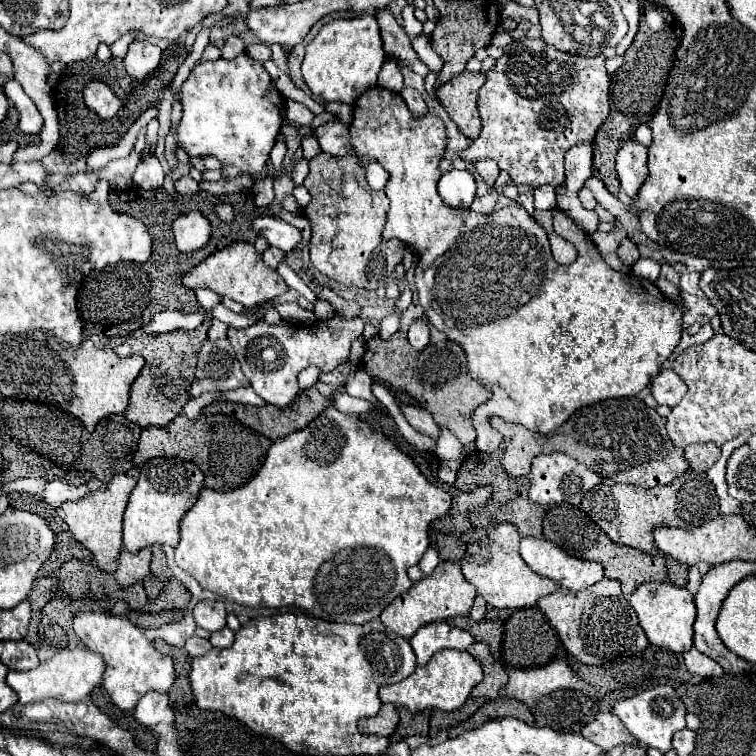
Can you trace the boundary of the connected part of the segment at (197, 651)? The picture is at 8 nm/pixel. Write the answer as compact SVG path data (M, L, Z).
M193 636L193 638L189 638L187 642L185 642L185 650L189 652L189 656L203 656L203 654L207 654L209 650L211 650L211 642L209 640L203 640L203 638L199 638L199 636Z

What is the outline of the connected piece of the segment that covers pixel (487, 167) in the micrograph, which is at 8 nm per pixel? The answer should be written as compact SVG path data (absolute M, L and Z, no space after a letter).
M493 160L475 162L475 168L477 168L477 172L483 176L483 180L485 180L487 184L493 184L493 182L497 180L497 176L499 176L499 166L497 166L497 162L493 162Z

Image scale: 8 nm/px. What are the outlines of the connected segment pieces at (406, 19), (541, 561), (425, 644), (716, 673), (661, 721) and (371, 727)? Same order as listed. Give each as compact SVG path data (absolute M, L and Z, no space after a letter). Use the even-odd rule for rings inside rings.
M407 4L407 6L403 8L403 12L401 12L401 16L403 16L403 28L405 28L405 32L409 34L409 38L421 34L421 30L423 30L423 24L413 16L413 8L415 8L413 4Z
M523 538L521 558L539 576L547 576L571 592L587 590L603 578L603 566L589 560L577 560L543 538Z
M435 622L419 628L419 632L411 638L411 646L417 656L417 664L425 666L433 654L453 648L453 650L467 650L473 644L473 636L465 630L451 628L445 622Z
M695 648L687 650L683 654L683 658L685 658L685 666L691 674L697 674L697 676L703 676L703 678L719 678L723 674L723 670L717 662L713 662L709 656L697 652Z
M663 684L663 686L655 686L651 690L645 690L641 694L637 694L637 696L619 700L613 706L613 714L621 718L625 728L637 738L639 744L653 746L653 748L657 748L657 750L661 750L665 754L665 752L669 752L673 748L671 746L673 734L685 728L687 708L685 708L683 700L677 696L675 688L669 686L669 684Z
M383 704L377 716L363 718L359 722L361 734L377 734L377 736L391 736L399 724L399 714L393 704Z

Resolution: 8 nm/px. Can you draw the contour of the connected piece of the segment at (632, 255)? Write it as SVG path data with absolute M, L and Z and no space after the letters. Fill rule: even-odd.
M625 238L621 242L621 246L619 246L619 250L617 250L617 254L619 254L619 258L627 264L627 266L631 266L635 260L639 260L639 252L637 252L637 246L629 240L629 238Z

